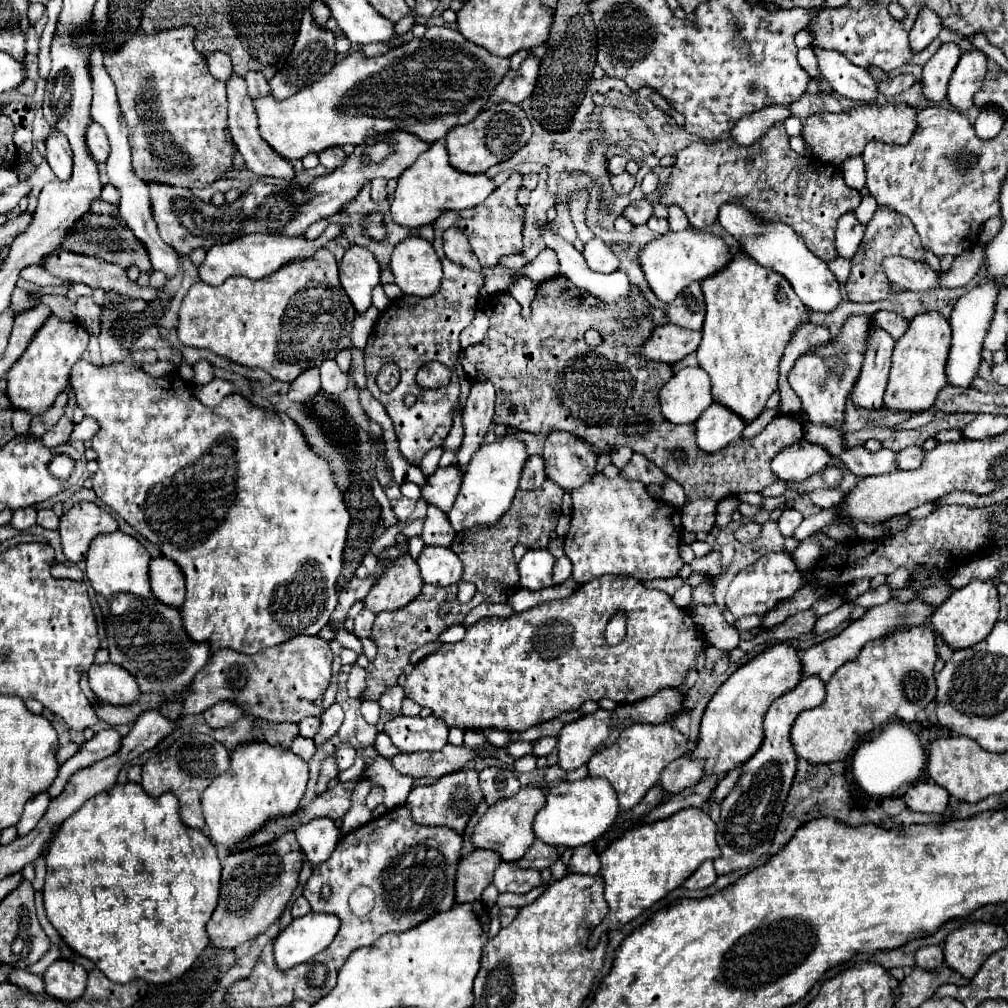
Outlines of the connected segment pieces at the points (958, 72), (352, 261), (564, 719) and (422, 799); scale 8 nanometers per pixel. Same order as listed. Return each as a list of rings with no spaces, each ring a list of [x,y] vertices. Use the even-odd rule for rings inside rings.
[[[974,50],[974,52],[964,52],[952,78],[950,78],[950,84],[948,84],[948,102],[966,112],[974,102],[974,94],[976,90],[980,90],[982,86],[982,80],[986,76],[986,54],[980,52],[980,50]]]
[[[350,246],[340,264],[340,284],[358,314],[364,314],[372,306],[372,288],[378,282],[380,268],[374,254],[366,248]]]
[[[562,714],[558,718],[552,718],[548,722],[542,722],[534,728],[530,728],[528,732],[520,732],[520,734],[510,734],[510,742],[518,742],[518,740],[530,740],[534,742],[536,738],[542,738],[542,736],[558,736],[560,730],[564,728],[564,724],[572,722],[576,718],[576,714]]]
[[[460,770],[448,776],[442,776],[430,786],[418,786],[408,796],[408,806],[412,810],[412,820],[416,824],[426,826],[452,826],[452,830],[462,832],[466,822],[470,820],[472,812],[482,800],[482,790],[478,786],[478,772],[476,770]],[[464,788],[464,798],[458,798],[458,790]]]

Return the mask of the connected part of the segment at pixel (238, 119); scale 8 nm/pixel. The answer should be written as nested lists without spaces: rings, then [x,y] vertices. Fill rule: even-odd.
[[[232,74],[232,78],[226,82],[226,88],[228,88],[228,126],[230,126],[228,130],[232,134],[232,140],[238,148],[238,152],[244,156],[248,170],[252,170],[258,176],[272,176],[272,178],[286,180],[290,186],[300,188],[300,184],[296,182],[294,168],[284,158],[280,158],[276,152],[272,152],[272,148],[268,148],[268,144],[260,138],[256,110],[254,110],[254,104],[252,104],[252,98],[246,92],[246,82],[240,76]]]

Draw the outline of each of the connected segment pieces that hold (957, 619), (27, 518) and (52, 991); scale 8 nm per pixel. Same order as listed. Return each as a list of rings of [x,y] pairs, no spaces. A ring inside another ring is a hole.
[[[972,580],[968,586],[954,590],[934,612],[932,612],[932,628],[940,634],[944,644],[952,650],[970,648],[984,640],[998,620],[998,592],[994,582]]]
[[[32,506],[14,510],[12,520],[10,520],[10,526],[14,526],[16,530],[26,530],[26,528],[30,528],[32,524],[36,524],[36,510],[34,510]]]
[[[56,960],[44,972],[46,994],[62,1002],[74,1002],[86,990],[86,976],[88,974],[82,966],[72,964],[68,960]]]

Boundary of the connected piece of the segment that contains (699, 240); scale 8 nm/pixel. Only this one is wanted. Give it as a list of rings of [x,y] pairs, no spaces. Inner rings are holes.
[[[682,230],[682,232],[668,232],[652,242],[648,242],[640,254],[640,264],[644,270],[644,276],[654,290],[654,294],[670,304],[678,292],[682,292],[692,282],[702,282],[714,274],[718,274],[724,264],[732,260],[730,246],[716,234],[700,232],[700,230]]]

